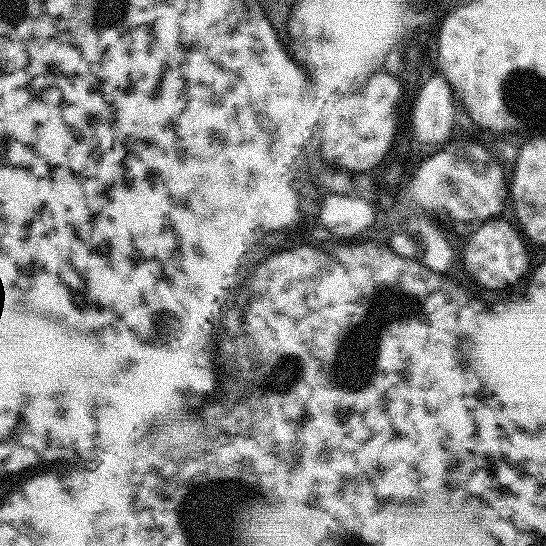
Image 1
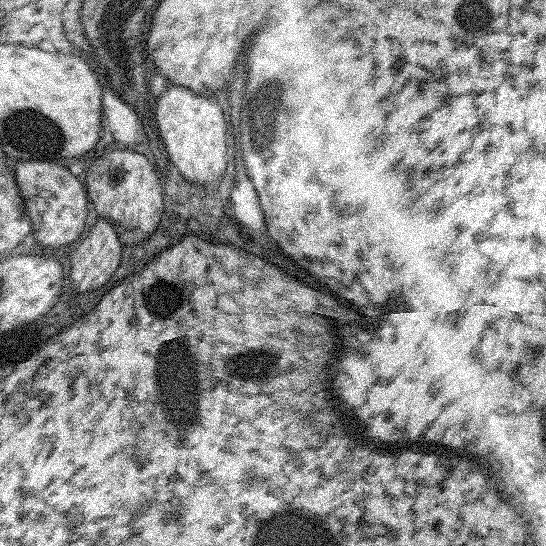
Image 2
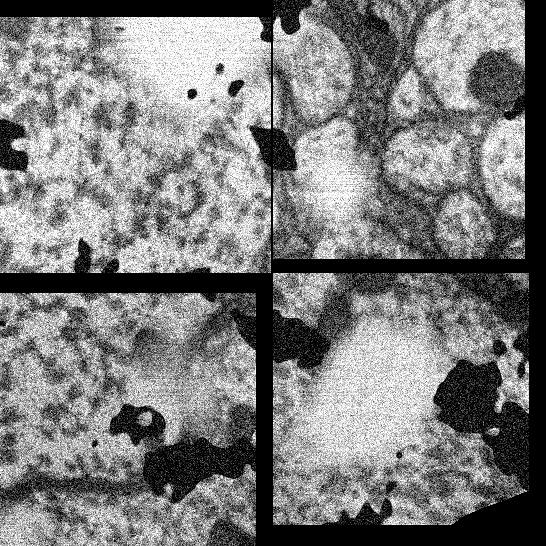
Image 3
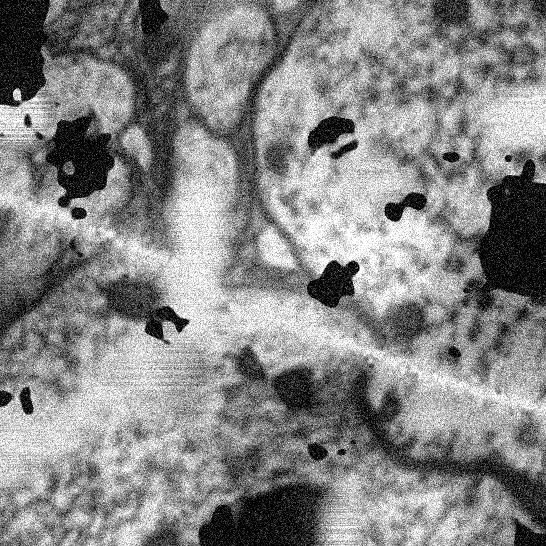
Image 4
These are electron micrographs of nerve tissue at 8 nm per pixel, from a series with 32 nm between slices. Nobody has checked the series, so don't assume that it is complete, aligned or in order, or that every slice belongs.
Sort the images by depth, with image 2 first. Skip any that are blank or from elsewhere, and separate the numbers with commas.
2, 3, 4, 1

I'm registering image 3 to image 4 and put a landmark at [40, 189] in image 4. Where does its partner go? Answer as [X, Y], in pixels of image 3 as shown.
[470, 157]

